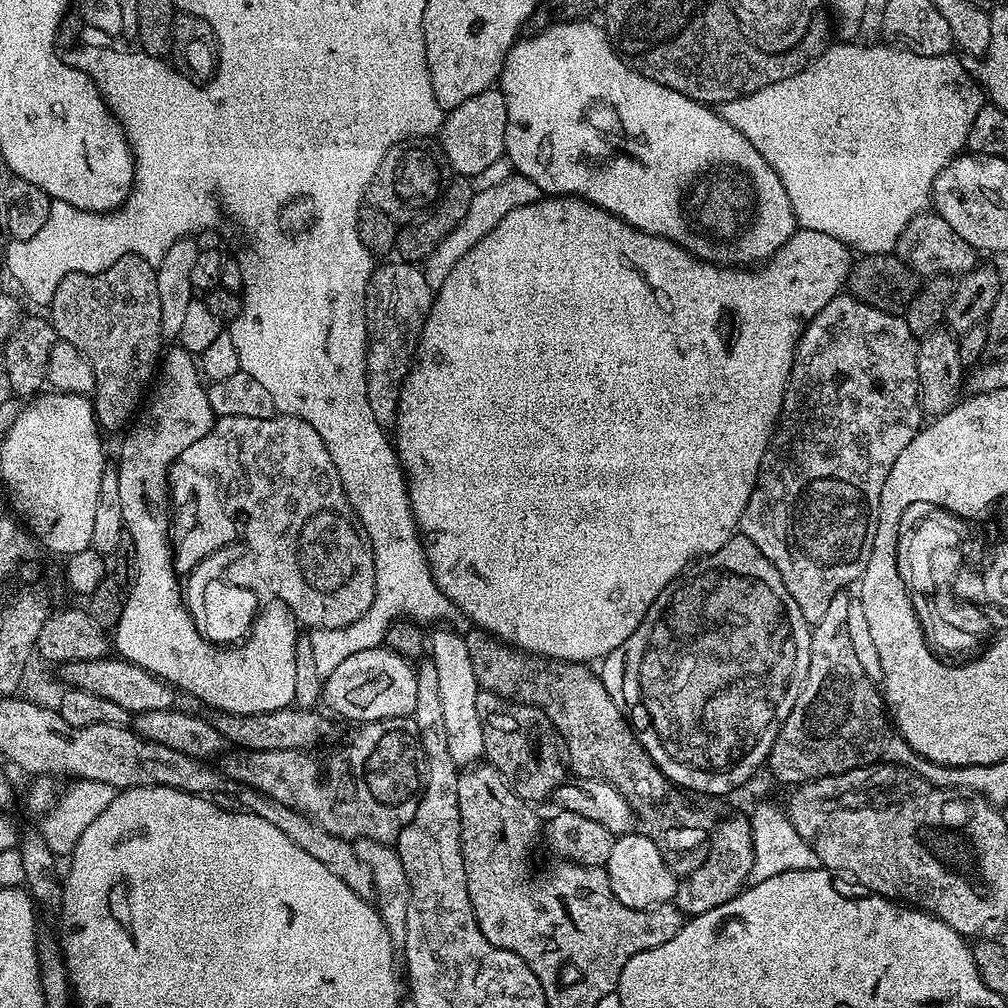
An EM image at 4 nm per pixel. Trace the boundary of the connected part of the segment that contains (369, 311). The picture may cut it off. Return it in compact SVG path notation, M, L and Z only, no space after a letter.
M415 263L384 264L373 267L372 277L366 294L366 314L368 315L368 349L366 350L366 398L370 398L370 410L374 413L374 422L386 430L395 429L398 418L398 402L404 379L416 354L416 345L420 343L420 332L432 309L434 290L426 282L423 271Z

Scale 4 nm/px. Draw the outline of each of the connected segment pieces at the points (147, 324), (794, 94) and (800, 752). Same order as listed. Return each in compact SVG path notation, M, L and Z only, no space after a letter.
M123 256L114 262L114 266L101 272L66 274L66 278L62 278L62 282L58 282L54 290L50 311L50 323L57 337L77 348L86 358L86 362L90 362L90 370L94 370L97 424L105 433L119 433L127 429L141 407L146 389L153 383L154 373L162 356L160 340L165 339L162 331L162 302L158 302L155 267L141 256Z
M836 42L831 48L818 58L802 74L794 74L794 78L786 78L782 82L774 82L774 86L766 86L754 94L746 94L734 98L730 102L719 105L720 117L738 134L742 134L766 158L766 162L774 170L786 190L786 198L790 200L792 213L796 215L796 222L800 228L818 230L822 234L830 234L830 238L838 238L849 248L865 256L882 256L895 249L902 230L915 216L920 215L929 207L932 199L934 178L942 174L944 167L965 151L968 135L974 126L974 118L978 118L978 110L983 108L986 100L982 95L981 85L977 77L972 76L964 69L960 60L955 60L955 55L923 56L908 52L905 48L889 46L887 43L860 44L861 42Z
M847 591L834 594L834 598L830 598L830 607L823 612L822 618L818 618L818 622L811 625L810 670L806 670L806 682L802 682L802 690L798 694L794 706L783 717L780 732L774 738L772 749L769 750L768 759L766 761L767 771L771 773L772 779L780 784L784 783L792 784L791 786L799 786L807 784L809 780L817 780L823 776L833 776L834 774L842 774L846 770L865 768L866 765L875 764L881 759L884 750L884 738L886 735L886 729L884 729L884 716L886 720L886 701L882 695L881 689L864 673L862 665L858 663L858 658L854 655L854 645L850 643L850 630L846 630L846 617L850 615L850 606L853 603L848 595L849 593Z

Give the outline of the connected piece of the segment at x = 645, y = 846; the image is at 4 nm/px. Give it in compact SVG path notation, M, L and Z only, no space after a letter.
M633 830L626 836L613 839L606 867L610 878L610 890L614 890L622 906L649 912L659 904L669 903L676 895L678 878L672 873L670 866L662 862L658 846L654 846L654 842L650 842L650 838L639 830Z

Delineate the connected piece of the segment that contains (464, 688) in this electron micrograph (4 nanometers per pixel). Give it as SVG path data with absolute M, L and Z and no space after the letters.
M440 626L430 636L430 658L434 662L434 670L438 670L438 691L442 698L442 711L446 722L446 739L450 749L450 758L454 758L456 767L463 770L477 763L476 759L484 756L482 742L482 722L478 718L478 694L482 691L480 684L474 678L474 666L470 663L470 654L466 650L466 642L461 633L448 626Z

